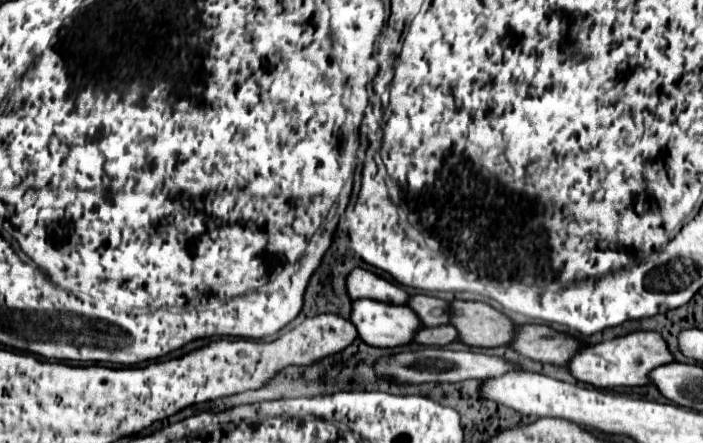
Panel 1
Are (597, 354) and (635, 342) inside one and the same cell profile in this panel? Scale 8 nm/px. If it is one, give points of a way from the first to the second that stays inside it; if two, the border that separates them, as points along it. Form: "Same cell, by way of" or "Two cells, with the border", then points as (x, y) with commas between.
Same cell, by way of (612, 345)

